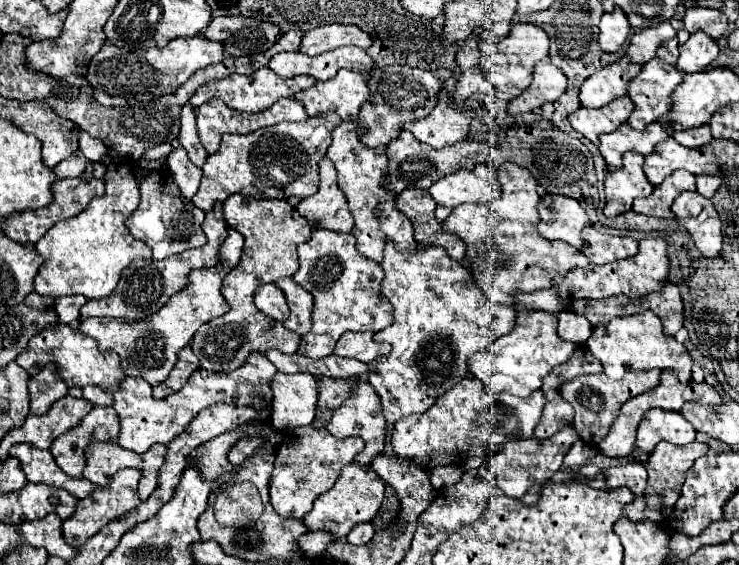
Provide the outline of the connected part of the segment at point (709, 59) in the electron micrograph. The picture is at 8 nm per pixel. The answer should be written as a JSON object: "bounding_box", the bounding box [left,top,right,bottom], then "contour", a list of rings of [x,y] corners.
{"bounding_box":[679,33,719,73],"contour":[[[693,33],[681,47],[679,47],[679,69],[685,73],[705,71],[717,57],[719,49],[717,43],[707,37],[705,33]]]}

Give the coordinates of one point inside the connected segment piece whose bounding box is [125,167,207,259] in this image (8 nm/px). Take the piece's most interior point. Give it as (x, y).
(164, 221)

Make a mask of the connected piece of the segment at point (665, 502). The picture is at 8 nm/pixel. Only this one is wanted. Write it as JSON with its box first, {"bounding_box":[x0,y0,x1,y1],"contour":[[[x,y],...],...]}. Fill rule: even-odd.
{"bounding_box":[623,441,709,521],"contour":[[[667,441],[659,443],[651,455],[649,455],[649,461],[647,461],[647,471],[649,471],[649,479],[647,479],[647,489],[643,493],[643,497],[635,497],[631,503],[627,503],[623,507],[623,513],[631,519],[631,521],[645,521],[645,519],[651,519],[651,521],[665,521],[673,507],[675,507],[675,501],[679,499],[679,493],[681,493],[681,485],[685,481],[685,475],[687,471],[691,469],[693,461],[701,455],[705,455],[709,451],[707,443],[699,443],[699,441],[693,441],[689,445],[683,445],[683,447],[677,447],[677,445],[671,445]]]}

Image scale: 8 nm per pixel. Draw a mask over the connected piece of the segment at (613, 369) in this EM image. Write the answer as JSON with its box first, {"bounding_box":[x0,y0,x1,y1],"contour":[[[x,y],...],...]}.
{"bounding_box":[587,311,691,381],"contour":[[[645,311],[639,315],[629,317],[615,317],[609,325],[593,329],[591,337],[587,339],[587,347],[591,353],[601,361],[607,377],[613,379],[615,373],[627,371],[647,371],[647,369],[675,369],[679,371],[681,381],[691,381],[691,355],[683,343],[675,337],[663,335],[663,325],[655,313]]]}

